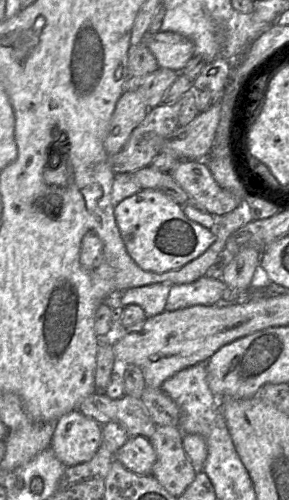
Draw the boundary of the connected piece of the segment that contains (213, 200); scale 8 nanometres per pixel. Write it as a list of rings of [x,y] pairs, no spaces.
[[[180,160],[171,175],[194,199],[195,207],[213,216],[230,213],[242,202],[215,181],[204,160]]]

